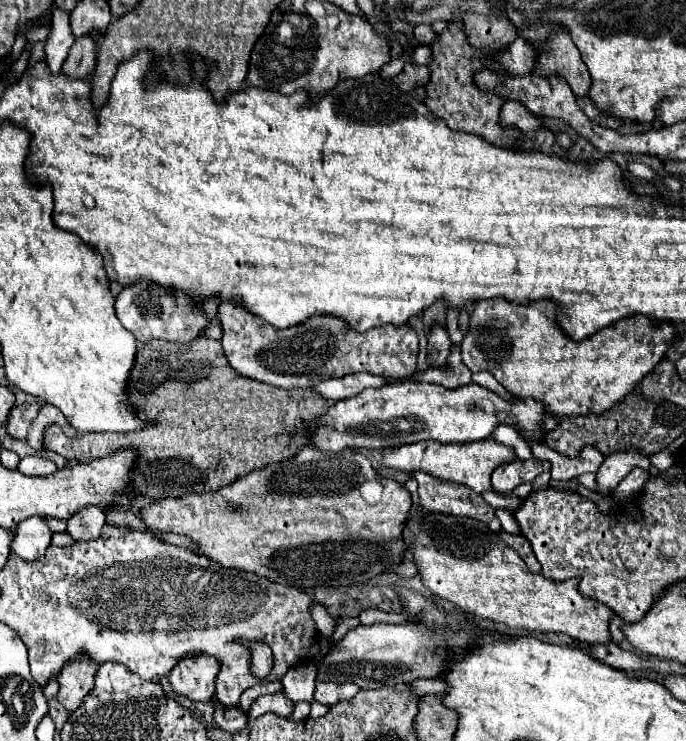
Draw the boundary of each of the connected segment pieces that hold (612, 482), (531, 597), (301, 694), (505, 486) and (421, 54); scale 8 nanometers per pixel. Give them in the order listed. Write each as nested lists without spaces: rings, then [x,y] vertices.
[[[633,450],[633,452],[615,452],[613,456],[605,458],[605,462],[595,472],[595,478],[597,478],[597,494],[611,496],[613,490],[617,488],[617,484],[635,466],[639,466],[643,470],[649,468],[649,460],[641,460],[641,456],[637,456],[637,450]]]
[[[409,478],[405,482],[405,488],[409,490],[413,498],[413,508],[409,510],[409,518],[403,528],[403,540],[405,540],[407,550],[413,554],[413,562],[419,570],[423,584],[435,596],[449,600],[451,604],[473,614],[475,618],[503,624],[513,632],[559,632],[559,634],[565,634],[569,638],[589,642],[589,644],[607,644],[611,640],[609,618],[613,616],[613,610],[607,608],[605,604],[597,604],[595,600],[581,596],[577,592],[577,580],[551,582],[551,580],[545,580],[541,574],[529,572],[521,556],[509,546],[501,544],[499,536],[487,524],[479,520],[471,520],[471,518],[451,516],[451,514],[425,512],[419,504],[415,478]]]
[[[299,664],[293,666],[285,676],[283,676],[283,692],[293,704],[297,702],[313,702],[313,692],[315,692],[315,672],[317,664]]]
[[[513,460],[497,466],[491,474],[491,486],[495,492],[511,492],[523,482],[531,482],[537,474],[549,472],[549,462],[539,460]]]
[[[417,46],[413,50],[411,56],[407,56],[409,60],[407,62],[415,62],[415,64],[423,64],[423,66],[429,66],[431,60],[433,60],[433,52],[429,46]]]

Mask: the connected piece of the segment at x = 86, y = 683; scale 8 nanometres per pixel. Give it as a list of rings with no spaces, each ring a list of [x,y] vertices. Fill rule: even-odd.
[[[87,660],[67,664],[67,668],[61,670],[57,700],[63,704],[67,714],[75,712],[83,698],[91,692],[95,670],[97,668],[93,668],[93,664],[89,664]]]

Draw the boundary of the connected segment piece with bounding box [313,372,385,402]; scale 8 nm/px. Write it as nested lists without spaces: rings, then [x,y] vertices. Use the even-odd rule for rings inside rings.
[[[359,372],[359,374],[349,374],[343,378],[333,378],[333,380],[323,380],[319,384],[315,384],[313,388],[325,398],[325,400],[345,400],[351,396],[361,394],[365,388],[379,388],[381,384],[385,384],[385,378],[381,376],[369,376],[367,372]]]

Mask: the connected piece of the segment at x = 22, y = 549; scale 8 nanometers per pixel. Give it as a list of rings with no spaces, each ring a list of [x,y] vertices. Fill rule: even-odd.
[[[23,520],[15,532],[11,542],[11,552],[21,560],[37,560],[45,554],[53,532],[47,528],[45,520]]]

